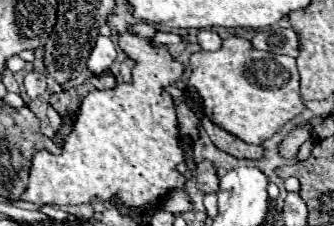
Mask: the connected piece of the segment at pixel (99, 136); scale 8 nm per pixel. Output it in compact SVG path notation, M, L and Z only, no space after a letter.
M136 23L126 33L118 37L120 49L134 61L132 81L118 83L112 89L92 91L84 97L70 135L64 141L62 153L54 155L50 151L38 151L32 157L28 187L20 195L20 201L38 203L38 205L82 205L92 199L114 201L130 209L156 209L166 199L166 193L176 189L186 189L186 177L176 169L184 161L180 147L178 119L174 113L174 101L166 93L168 85L176 85L184 75L184 63L170 55L166 47L152 43L156 29L148 23Z

